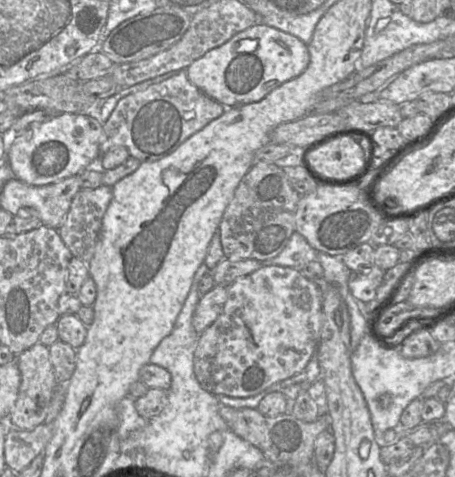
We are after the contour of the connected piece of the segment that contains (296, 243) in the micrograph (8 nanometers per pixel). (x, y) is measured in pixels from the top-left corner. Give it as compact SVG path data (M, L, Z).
M295 231L285 248L276 257L260 262L261 267L283 266L297 269L317 259L318 251L311 247L301 234Z

